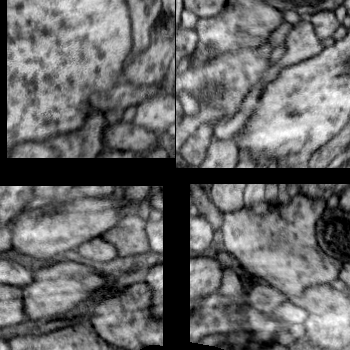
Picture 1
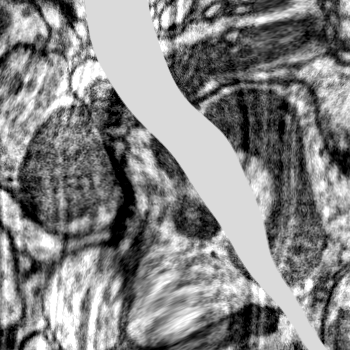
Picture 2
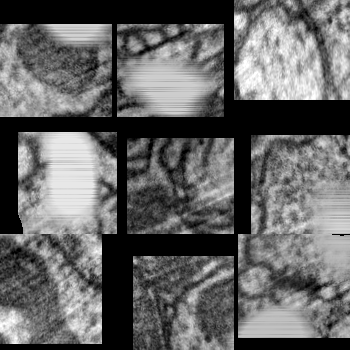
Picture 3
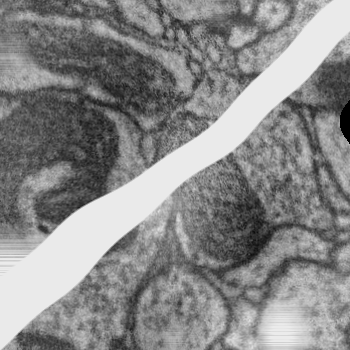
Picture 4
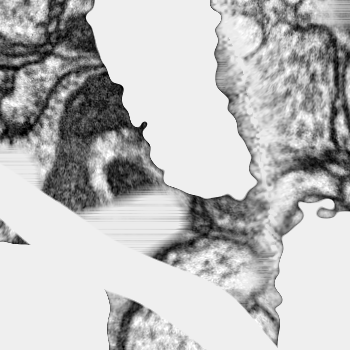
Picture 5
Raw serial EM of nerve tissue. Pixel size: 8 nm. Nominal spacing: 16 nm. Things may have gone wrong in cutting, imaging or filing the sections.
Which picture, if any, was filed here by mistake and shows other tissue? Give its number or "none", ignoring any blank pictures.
1

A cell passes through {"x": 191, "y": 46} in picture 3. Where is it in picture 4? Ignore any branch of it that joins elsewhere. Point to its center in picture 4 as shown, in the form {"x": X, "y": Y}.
{"x": 135, "y": 11}

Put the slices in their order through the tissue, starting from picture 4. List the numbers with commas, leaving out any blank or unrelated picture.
4, 2, 5, 3

